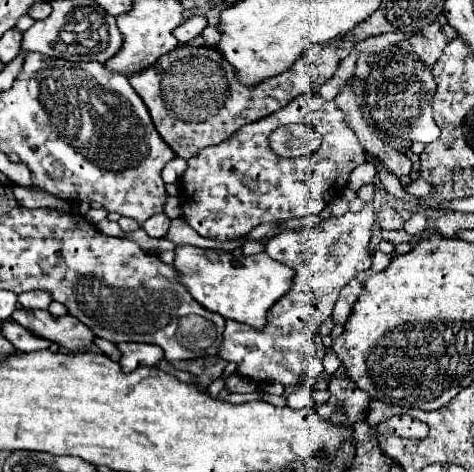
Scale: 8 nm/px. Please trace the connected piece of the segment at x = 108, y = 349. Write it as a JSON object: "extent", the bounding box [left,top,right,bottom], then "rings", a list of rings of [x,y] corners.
{"extent":[95,338,119,362],"rings":[[[95,338],[95,344],[101,348],[101,352],[105,354],[105,356],[109,356],[111,360],[115,360],[115,362],[119,362],[119,348],[115,346],[115,344],[111,344],[111,342],[107,342],[107,340],[103,340],[103,338]]]}

